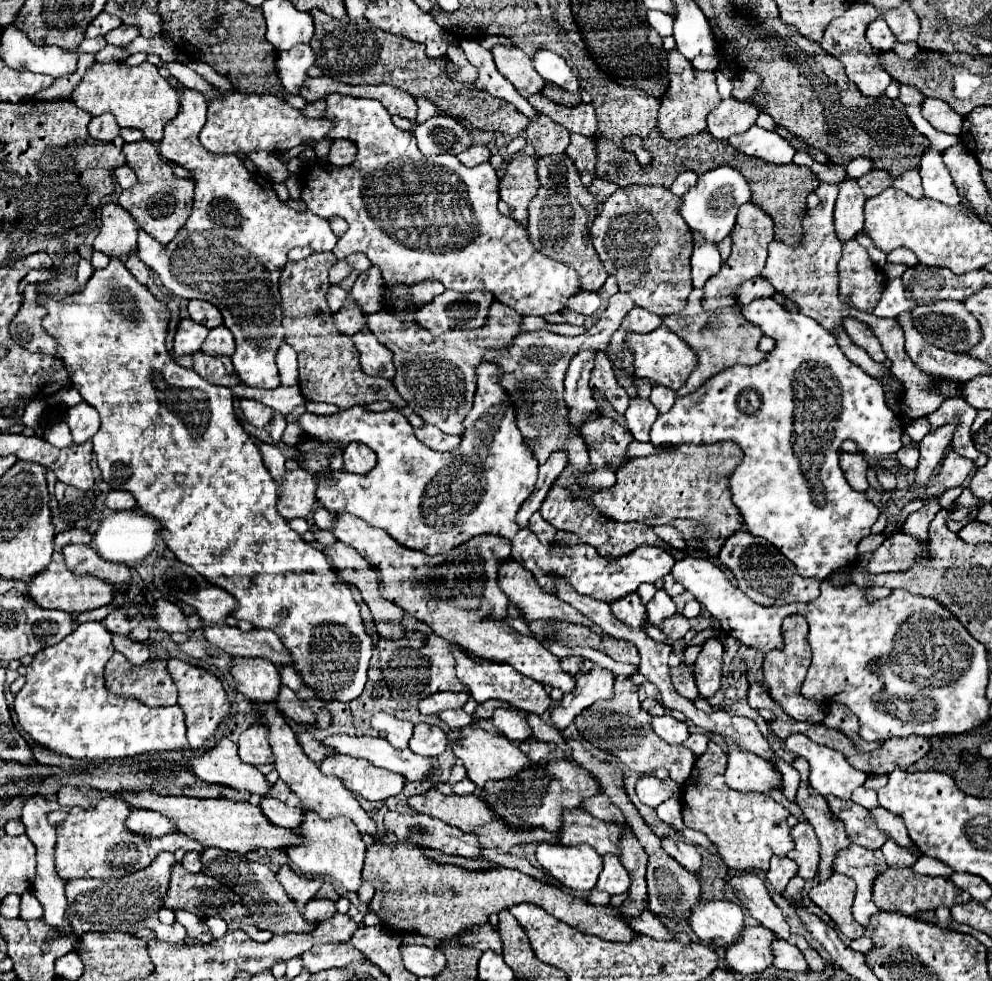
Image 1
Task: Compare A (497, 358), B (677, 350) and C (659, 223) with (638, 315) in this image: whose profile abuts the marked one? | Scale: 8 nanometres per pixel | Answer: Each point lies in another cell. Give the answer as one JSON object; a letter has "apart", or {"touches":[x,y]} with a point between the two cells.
{"A":{"touches":[619,325]},"B":{"touches":[641,333]},"C":{"touches":[648,310]}}

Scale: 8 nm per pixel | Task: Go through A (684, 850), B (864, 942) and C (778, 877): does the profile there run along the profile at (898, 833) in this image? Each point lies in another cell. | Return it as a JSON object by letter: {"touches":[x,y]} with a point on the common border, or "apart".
{"A":"apart","B":"apart","C":"apart"}

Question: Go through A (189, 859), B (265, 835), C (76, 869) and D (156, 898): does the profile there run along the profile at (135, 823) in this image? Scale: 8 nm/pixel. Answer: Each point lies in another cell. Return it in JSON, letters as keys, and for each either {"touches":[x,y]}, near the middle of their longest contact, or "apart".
{"A":"apart","B":{"touches":[159,814]},"C":{"touches":[142,834]},"D":"apart"}

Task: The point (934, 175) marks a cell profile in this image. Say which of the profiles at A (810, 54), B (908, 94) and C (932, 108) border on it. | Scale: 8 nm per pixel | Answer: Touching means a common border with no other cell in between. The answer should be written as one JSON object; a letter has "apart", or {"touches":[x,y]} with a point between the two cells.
{"A":{"touches":[919,132]},"B":{"touches":[913,104]},"C":{"touches":[934,126]}}

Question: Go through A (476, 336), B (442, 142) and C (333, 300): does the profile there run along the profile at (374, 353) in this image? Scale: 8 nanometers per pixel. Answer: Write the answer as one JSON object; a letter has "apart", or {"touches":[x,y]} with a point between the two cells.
{"A":{"touches":[385,346]},"B":"apart","C":"apart"}

